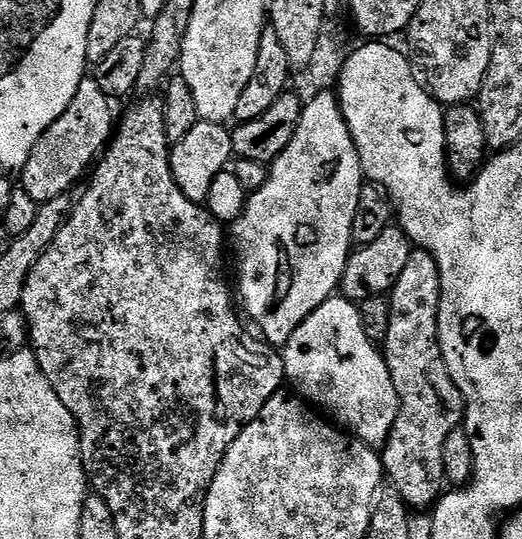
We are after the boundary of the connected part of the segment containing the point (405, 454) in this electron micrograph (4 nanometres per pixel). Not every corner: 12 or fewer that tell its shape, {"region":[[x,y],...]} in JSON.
{"region":[[395,287],[384,343],[398,417],[382,470],[411,509],[443,495],[466,400],[440,292]]}

